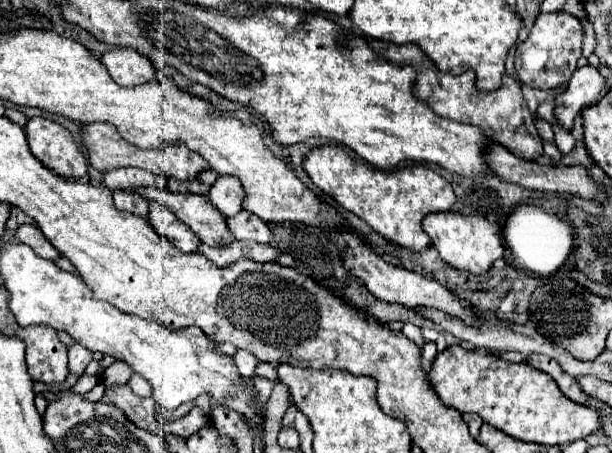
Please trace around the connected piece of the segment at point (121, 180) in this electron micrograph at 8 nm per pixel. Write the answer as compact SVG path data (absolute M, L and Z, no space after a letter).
M119 167L105 173L103 183L115 191L115 189L137 189L137 187L166 188L167 178L156 175L145 169L133 169L133 167Z

